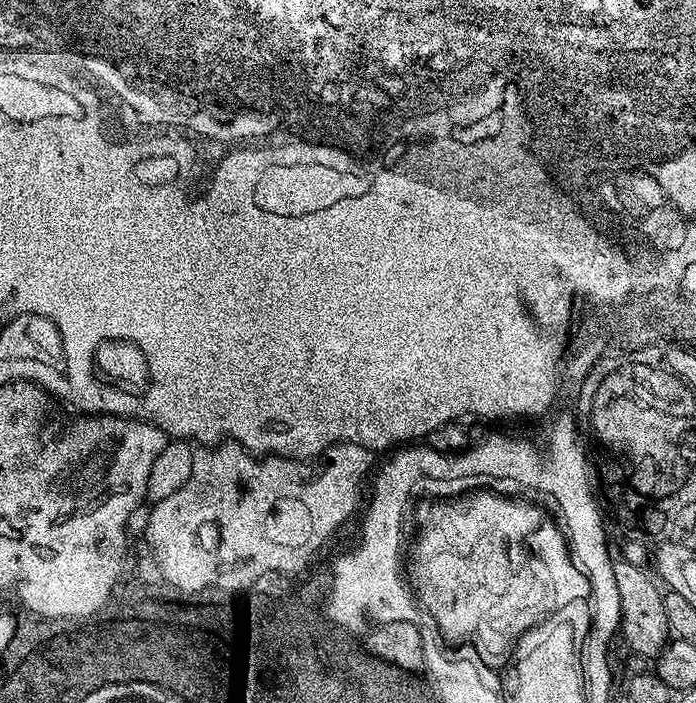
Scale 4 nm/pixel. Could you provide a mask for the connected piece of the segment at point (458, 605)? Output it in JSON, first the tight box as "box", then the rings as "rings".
{"box":[406,490,592,654],"rings":[[[477,490],[466,492],[464,495],[449,496],[447,499],[432,498],[421,504],[424,505],[416,512],[416,524],[420,529],[417,530],[416,541],[412,544],[412,561],[409,559],[406,564],[406,576],[420,608],[432,616],[443,639],[472,640],[473,646],[480,652],[508,654],[522,634],[530,634],[537,626],[549,625],[556,616],[560,615],[560,612],[568,609],[569,604],[591,601],[592,587],[588,581],[588,573],[572,560],[568,541],[560,525],[554,523],[551,516],[536,503],[531,504],[510,495],[500,495],[496,491]]]}

